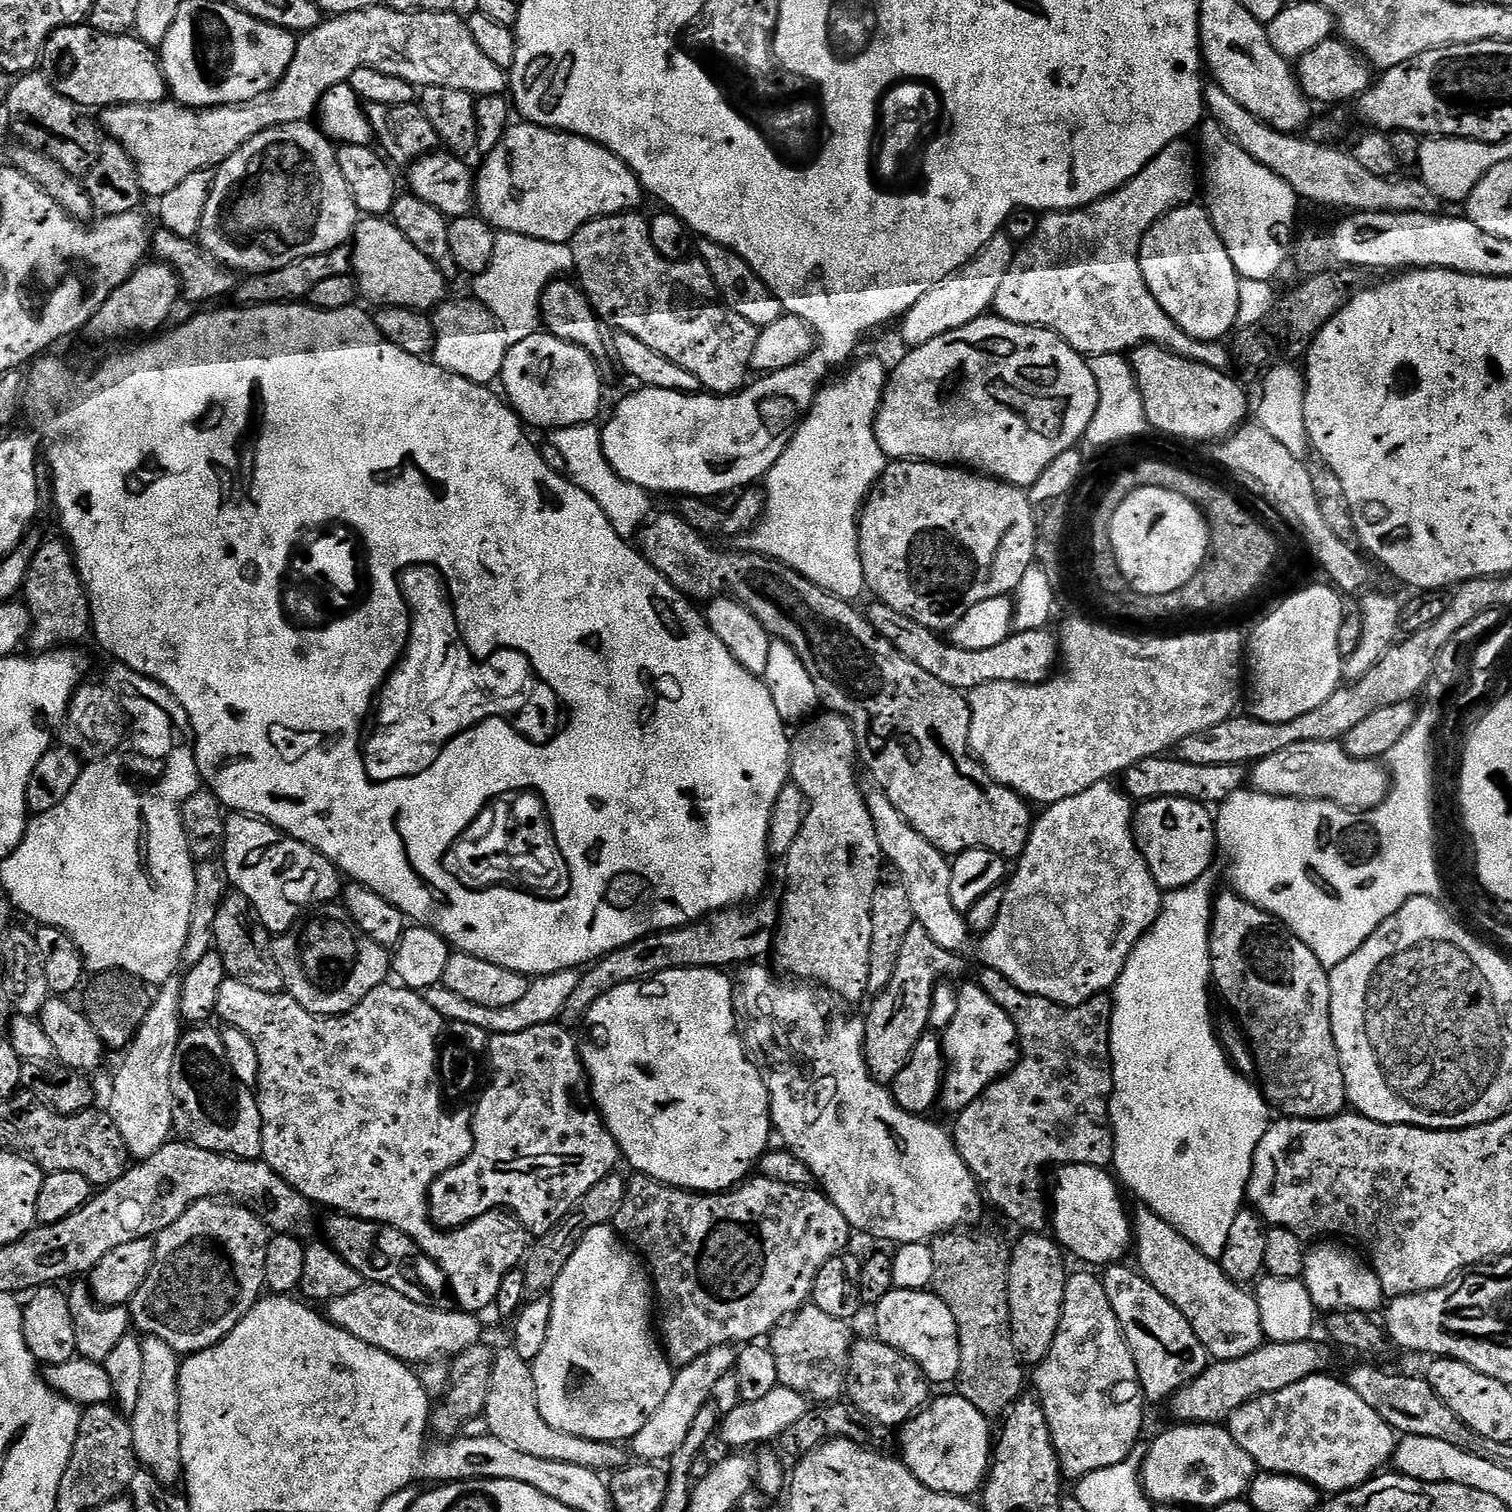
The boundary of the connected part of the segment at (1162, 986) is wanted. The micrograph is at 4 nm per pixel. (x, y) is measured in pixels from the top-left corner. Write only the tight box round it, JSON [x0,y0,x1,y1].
[1108,887,1270,1261]

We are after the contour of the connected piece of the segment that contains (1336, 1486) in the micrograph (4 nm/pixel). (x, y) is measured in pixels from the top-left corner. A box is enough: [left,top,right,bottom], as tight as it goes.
[1226,1374,1397,1494]

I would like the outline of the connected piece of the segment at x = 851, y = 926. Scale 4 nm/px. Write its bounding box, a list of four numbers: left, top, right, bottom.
[770,715,882,1002]

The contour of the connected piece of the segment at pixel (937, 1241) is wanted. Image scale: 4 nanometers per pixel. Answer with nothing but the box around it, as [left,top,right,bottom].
[930,1230,1026,1418]

